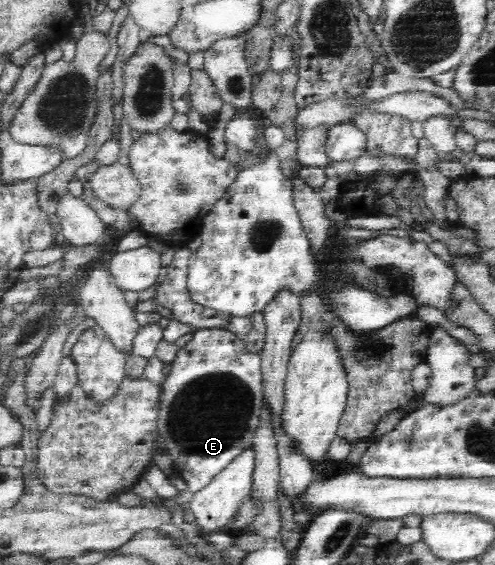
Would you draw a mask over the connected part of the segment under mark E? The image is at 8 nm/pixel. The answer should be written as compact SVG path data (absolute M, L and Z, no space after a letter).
M218 328L195 331L191 341L178 349L171 366L171 372L161 387L156 430L171 456L173 469L179 471L179 477L187 485L186 490L179 491L174 498L165 501L167 505L177 508L189 505L191 495L187 497L188 491L193 494L201 491L235 457L251 448L261 423L263 379L259 354L247 352L239 337L231 331Z

